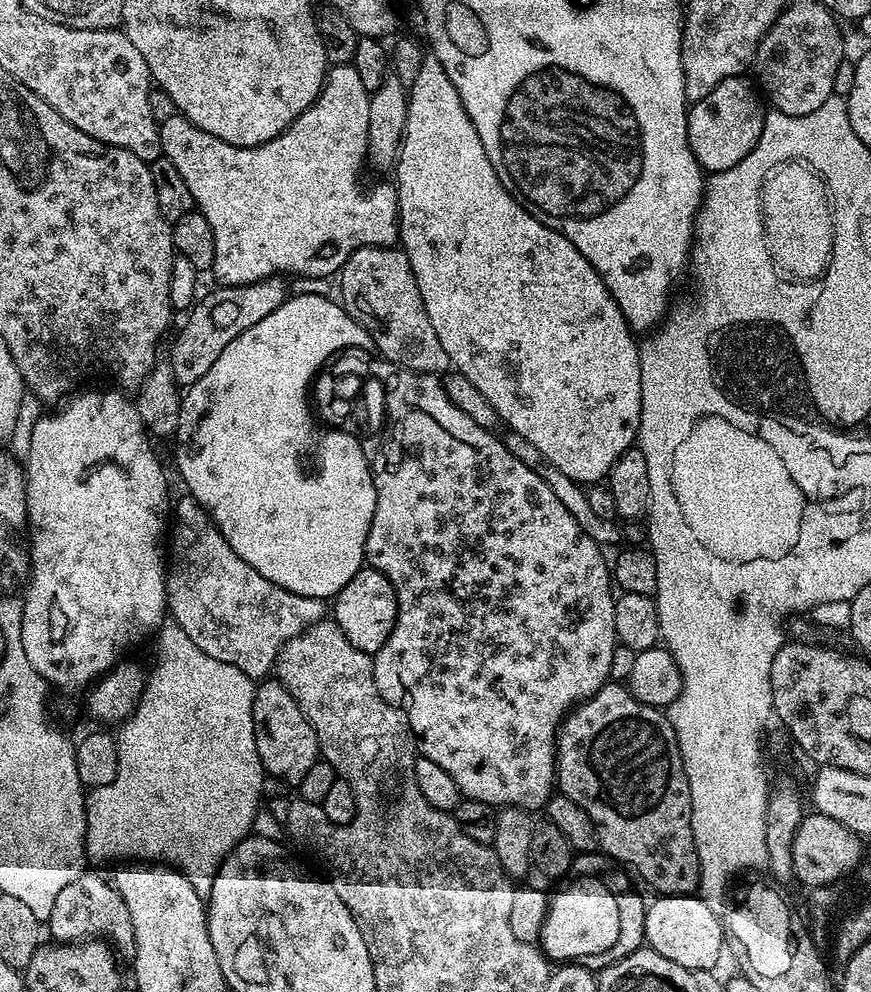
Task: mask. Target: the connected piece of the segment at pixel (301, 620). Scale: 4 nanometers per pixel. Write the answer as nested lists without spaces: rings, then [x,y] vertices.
[[[181,496],[177,504],[175,501],[170,516],[170,543],[166,548],[168,612],[174,623],[190,634],[190,642],[194,642],[202,654],[210,654],[210,658],[218,658],[218,662],[238,666],[242,674],[254,682],[259,681],[275,669],[278,654],[286,642],[305,632],[310,625],[325,619],[325,601],[318,596],[299,596],[262,578],[250,562],[242,562],[242,558],[230,550],[210,513],[193,496]]]

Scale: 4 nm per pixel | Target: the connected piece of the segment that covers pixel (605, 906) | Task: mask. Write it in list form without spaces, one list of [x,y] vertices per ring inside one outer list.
[[[584,878],[576,883],[580,884],[572,884],[557,896],[553,895],[548,906],[540,944],[552,962],[579,962],[586,954],[605,952],[618,942],[620,919],[614,893],[595,878]]]

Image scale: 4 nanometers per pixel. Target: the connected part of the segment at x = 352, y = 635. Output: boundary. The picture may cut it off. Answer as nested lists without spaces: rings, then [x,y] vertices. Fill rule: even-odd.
[[[367,566],[360,568],[358,574],[354,574],[354,578],[350,578],[350,582],[346,582],[346,586],[336,593],[334,603],[336,605],[330,608],[331,615],[342,634],[346,634],[350,646],[374,654],[384,645],[386,638],[390,638],[396,625],[398,602],[394,586],[390,586],[390,582],[378,570]]]

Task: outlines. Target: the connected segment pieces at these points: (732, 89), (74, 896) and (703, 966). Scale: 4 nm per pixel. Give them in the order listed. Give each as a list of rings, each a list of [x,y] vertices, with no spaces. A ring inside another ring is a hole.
[[[743,75],[723,79],[710,94],[689,107],[688,141],[696,160],[707,173],[715,174],[736,166],[750,154],[761,137],[766,112],[762,110],[753,83],[746,79]]]
[[[85,870],[58,894],[46,928],[59,943],[79,943],[85,939],[101,938],[110,941],[119,955],[130,956],[136,950],[133,923],[125,900],[106,876],[102,877],[92,870]]]
[[[696,894],[657,895],[646,908],[644,939],[647,947],[662,954],[662,958],[670,958],[670,962],[678,962],[678,966],[703,972],[715,969],[714,966],[719,962],[726,946],[721,917],[710,910],[710,906],[706,906],[706,902]]]

